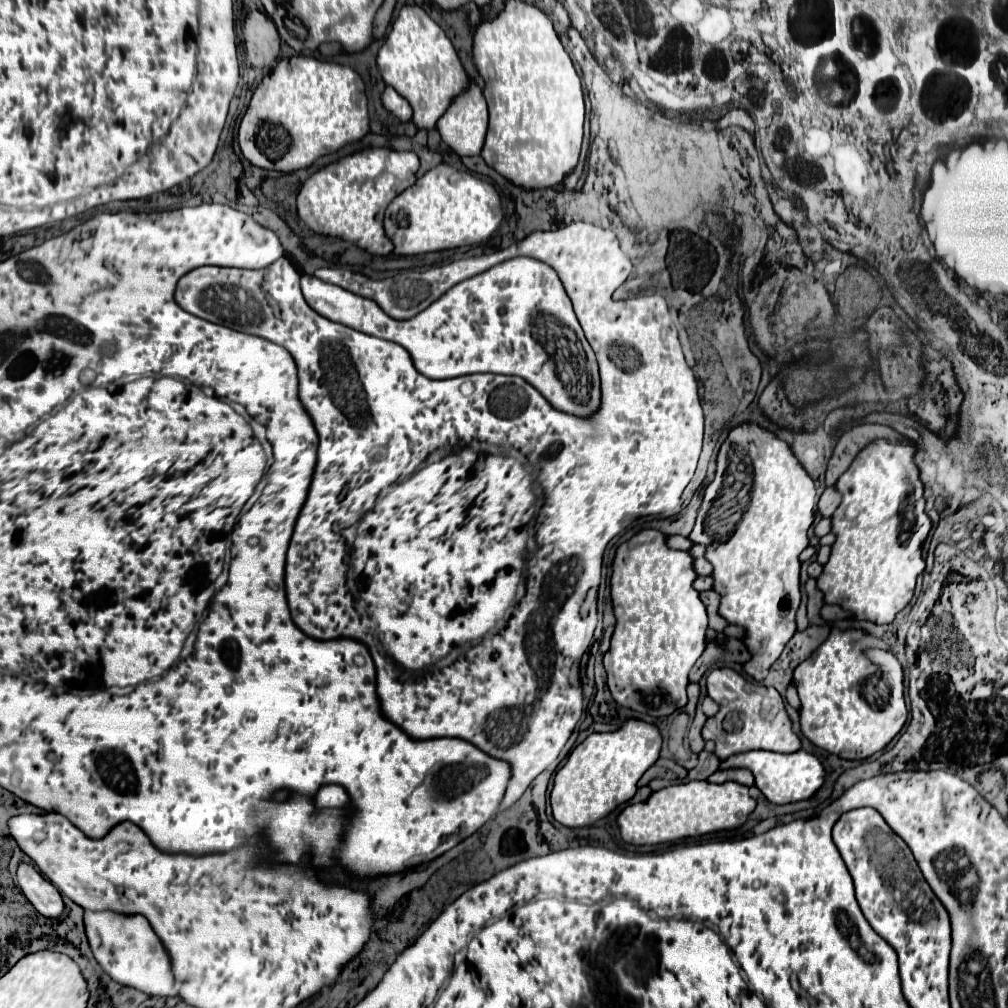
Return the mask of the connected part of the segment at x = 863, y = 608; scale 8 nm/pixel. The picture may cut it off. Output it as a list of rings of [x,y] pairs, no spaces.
[[[875,440],[853,460],[849,470],[837,480],[837,490],[843,494],[839,508],[833,514],[833,532],[837,536],[831,558],[823,566],[823,574],[817,578],[817,588],[823,592],[827,604],[839,604],[851,612],[855,620],[869,620],[873,624],[891,624],[913,598],[915,580],[925,570],[921,548],[931,530],[931,520],[925,514],[923,484],[919,470],[913,462],[913,444],[891,444],[887,440]]]

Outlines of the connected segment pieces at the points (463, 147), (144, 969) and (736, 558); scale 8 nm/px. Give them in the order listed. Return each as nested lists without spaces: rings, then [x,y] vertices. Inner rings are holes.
[[[473,80],[451,100],[437,122],[437,130],[441,140],[457,156],[477,156],[481,152],[487,132],[487,104],[481,88]]]
[[[85,912],[85,932],[101,968],[117,982],[133,986],[149,996],[175,996],[177,984],[171,974],[171,960],[161,940],[141,916],[121,916],[109,912]]]
[[[741,424],[729,432],[719,450],[715,480],[705,490],[695,528],[689,536],[691,542],[703,542],[707,546],[705,558],[713,566],[713,590],[721,596],[719,614],[729,624],[737,624],[745,630],[743,644],[751,658],[743,664],[743,670],[757,682],[767,676],[771,664],[781,656],[785,644],[795,634],[795,612],[801,598],[799,554],[809,546],[807,530],[815,518],[815,494],[813,480],[793,456],[787,442],[757,424]]]

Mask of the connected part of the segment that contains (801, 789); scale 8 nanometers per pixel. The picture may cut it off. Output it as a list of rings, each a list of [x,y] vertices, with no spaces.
[[[767,750],[745,752],[745,754],[727,758],[725,762],[721,762],[721,768],[749,768],[755,776],[755,786],[773,804],[789,804],[789,802],[807,800],[825,782],[823,764],[817,760],[817,756],[813,756],[805,750],[797,750],[793,754],[779,754],[779,752],[767,752]]]

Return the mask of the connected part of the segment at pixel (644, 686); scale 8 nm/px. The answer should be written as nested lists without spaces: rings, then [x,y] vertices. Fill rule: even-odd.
[[[641,530],[617,548],[611,576],[611,600],[617,626],[611,636],[611,646],[603,658],[607,688],[617,704],[649,716],[669,716],[687,704],[687,676],[707,644],[707,612],[699,600],[699,592],[693,588],[695,578],[697,574],[689,552],[671,550],[665,544],[665,534],[659,530]]]

